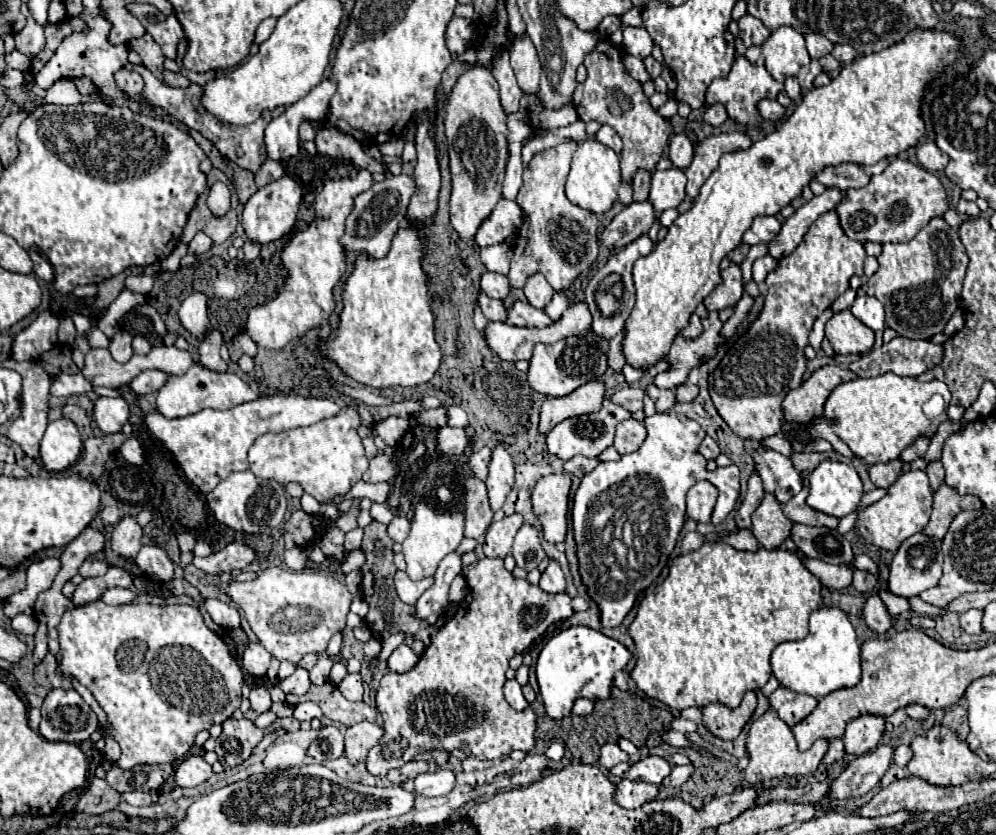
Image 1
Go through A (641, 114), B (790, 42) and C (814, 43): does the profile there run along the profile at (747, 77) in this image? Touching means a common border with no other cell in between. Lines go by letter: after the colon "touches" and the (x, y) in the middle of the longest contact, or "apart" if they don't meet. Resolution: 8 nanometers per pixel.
A: apart
B: touches (771, 74)
C: apart

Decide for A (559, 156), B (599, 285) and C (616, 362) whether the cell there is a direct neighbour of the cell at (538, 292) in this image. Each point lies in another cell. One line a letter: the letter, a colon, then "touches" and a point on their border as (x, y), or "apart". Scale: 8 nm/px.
A: touches (543, 276)
B: apart
C: apart

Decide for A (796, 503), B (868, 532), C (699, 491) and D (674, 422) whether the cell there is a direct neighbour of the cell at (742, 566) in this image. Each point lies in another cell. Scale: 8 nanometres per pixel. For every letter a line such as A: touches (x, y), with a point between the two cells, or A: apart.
A: apart
B: apart
C: apart
D: touches (644, 590)

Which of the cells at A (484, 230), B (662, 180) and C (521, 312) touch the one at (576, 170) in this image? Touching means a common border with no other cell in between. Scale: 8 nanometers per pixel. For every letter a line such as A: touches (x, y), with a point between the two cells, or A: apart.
A: apart
B: apart
C: apart

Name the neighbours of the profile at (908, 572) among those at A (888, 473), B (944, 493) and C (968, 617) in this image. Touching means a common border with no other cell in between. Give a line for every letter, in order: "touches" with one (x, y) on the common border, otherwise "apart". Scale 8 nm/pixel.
A: apart
B: touches (931, 537)
C: apart

